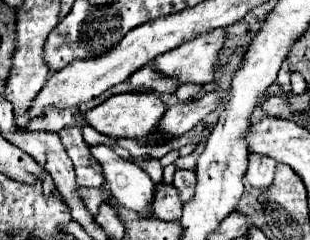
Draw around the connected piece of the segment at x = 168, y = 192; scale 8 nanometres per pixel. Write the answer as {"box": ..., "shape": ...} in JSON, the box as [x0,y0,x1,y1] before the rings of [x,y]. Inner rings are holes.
{"box":[151,183,181,221],"shape":[[[157,183],[151,203],[151,215],[159,221],[179,221],[181,219],[179,191],[171,185]]]}

